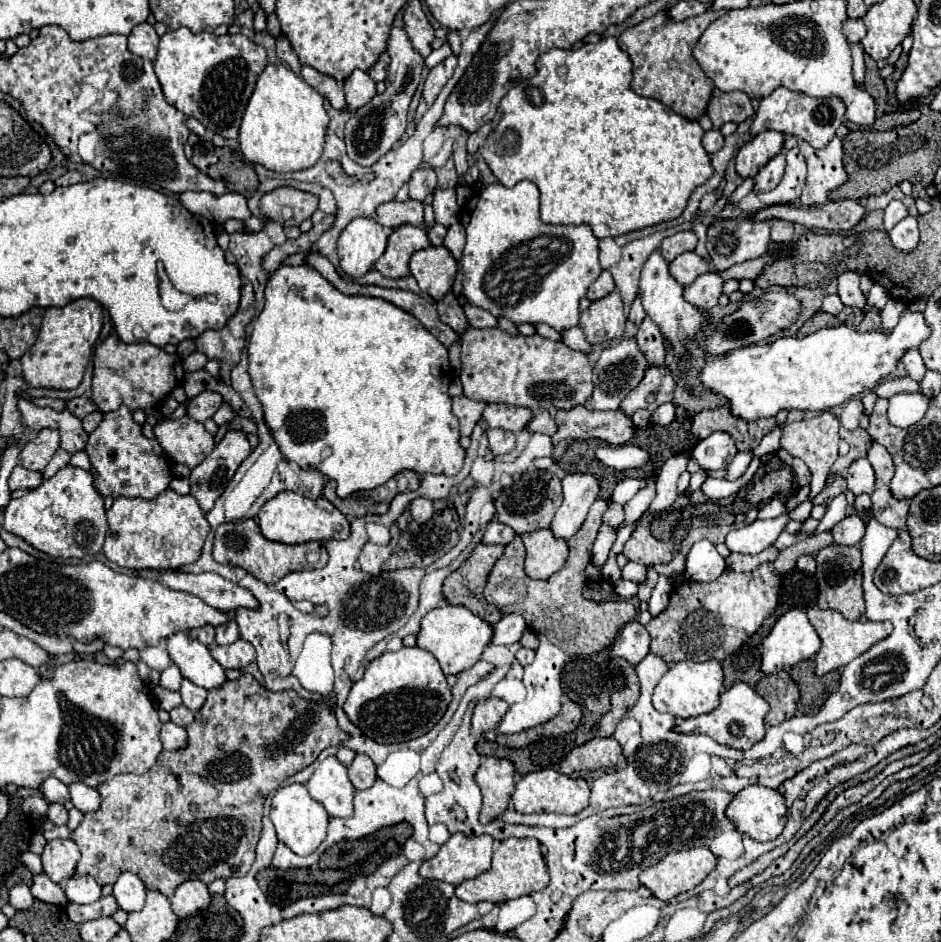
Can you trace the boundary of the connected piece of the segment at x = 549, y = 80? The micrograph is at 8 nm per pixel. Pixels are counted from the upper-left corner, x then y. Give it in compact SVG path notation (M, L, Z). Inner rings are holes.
M607 36L603 40L599 40L597 44L585 44L579 50L559 50L553 48L547 54L543 54L539 58L539 72L535 76L531 76L525 84L511 88L495 114L495 120L491 122L493 130L489 134L489 138L485 140L481 154L487 162L487 166L491 168L491 172L497 176L497 180L503 186L515 186L521 180L531 180L539 186L541 192L541 220L549 222L549 224L589 224L593 228L593 234L597 238L605 238L605 236L621 236L633 230L641 230L647 226L655 226L659 222L665 220L673 220L677 216L681 216L681 212L687 206L687 200L691 196L691 192L705 184L711 176L713 176L713 166L709 160L709 154L703 150L701 146L701 138L703 138L703 128L699 126L699 122L695 120L687 120L679 114L675 114L671 108L667 108L665 104L661 104L659 100L653 98L643 98L637 96L629 82L631 82L631 60L629 56L617 46L617 40L613 36Z

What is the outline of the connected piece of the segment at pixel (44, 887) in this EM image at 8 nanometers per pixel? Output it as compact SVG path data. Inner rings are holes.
M39 872L39 874L33 874L33 884L31 884L31 894L41 900L41 902L47 902L47 904L57 904L57 906L67 906L67 898L65 898L65 892L59 884L51 882L49 876L45 872Z

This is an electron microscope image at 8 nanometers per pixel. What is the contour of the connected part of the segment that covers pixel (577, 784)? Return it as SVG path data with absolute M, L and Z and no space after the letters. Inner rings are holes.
M545 768L539 772L529 772L521 776L521 780L515 784L515 792L511 796L513 806L519 814L531 814L531 812L561 812L561 814L577 814L589 804L589 784L581 778L573 780L557 770Z

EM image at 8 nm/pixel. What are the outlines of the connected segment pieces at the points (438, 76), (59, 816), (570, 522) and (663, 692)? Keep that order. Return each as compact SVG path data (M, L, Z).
M451 54L447 60L439 62L435 68L429 70L429 76L425 80L425 88L423 88L423 98L425 102L431 106L433 100L437 98L437 94L441 92L441 88L445 86L445 82L451 78L453 70L457 66L457 56Z
M49 804L49 812L47 812L47 818L53 822L53 824L65 824L67 822L67 810L61 806L61 804Z
M567 474L563 478L563 502L551 522L557 540L569 540L581 528L597 494L599 482L591 474Z
M681 660L673 664L667 674L659 680L653 692L653 706L659 712L667 712L671 716L679 718L693 718L711 712L719 704L719 694L723 688L723 670L717 660L707 662L693 662L693 660Z

